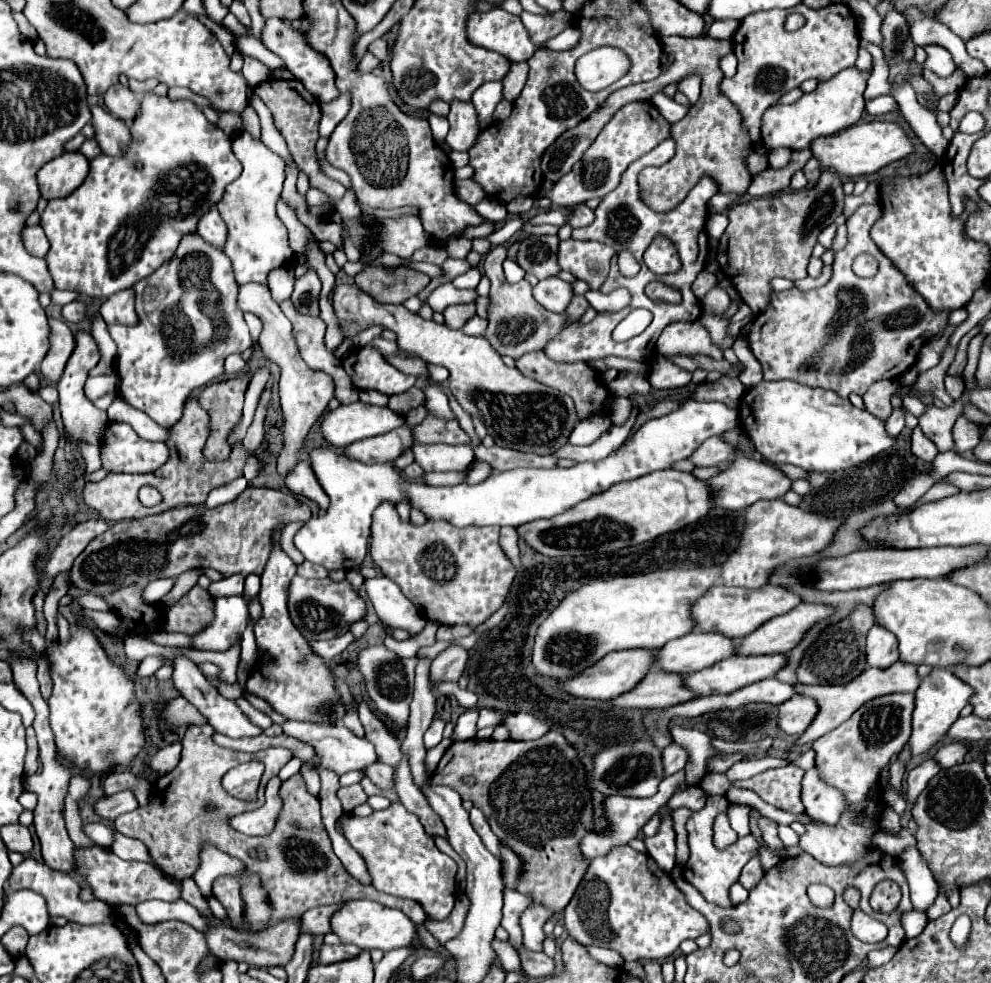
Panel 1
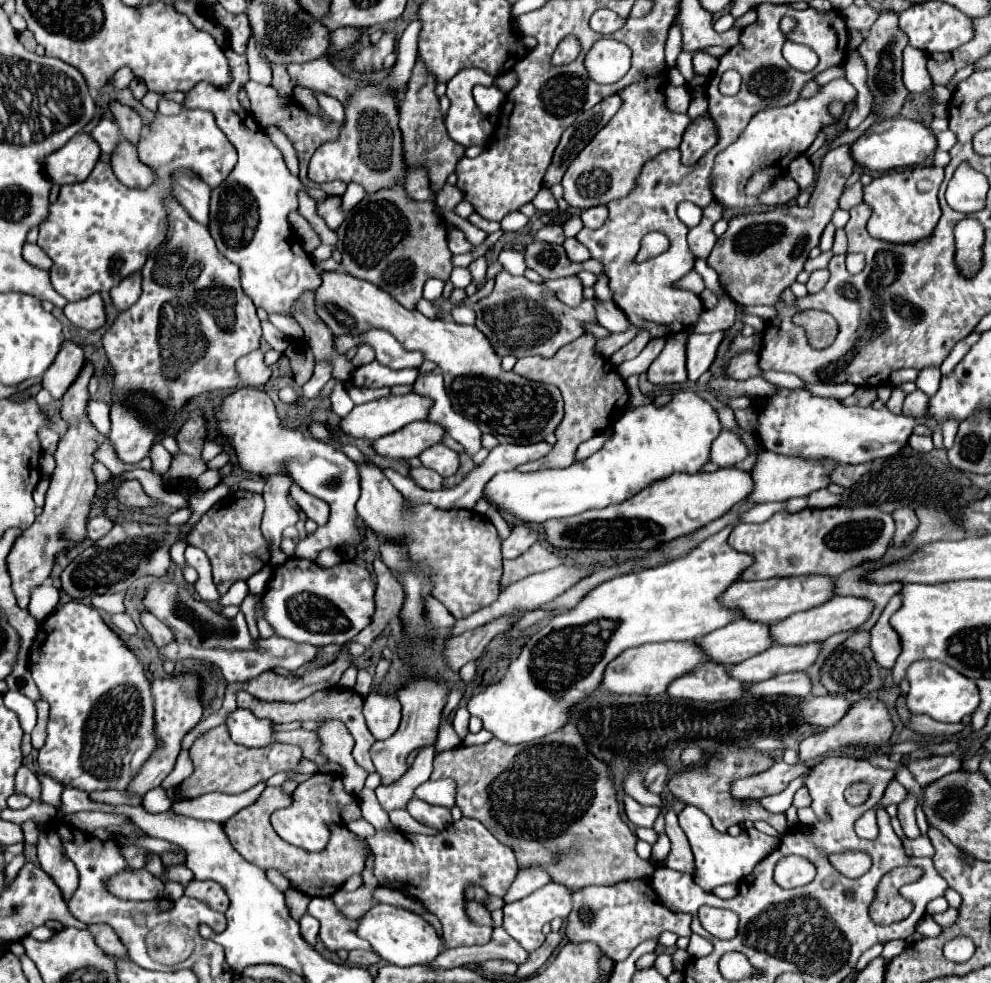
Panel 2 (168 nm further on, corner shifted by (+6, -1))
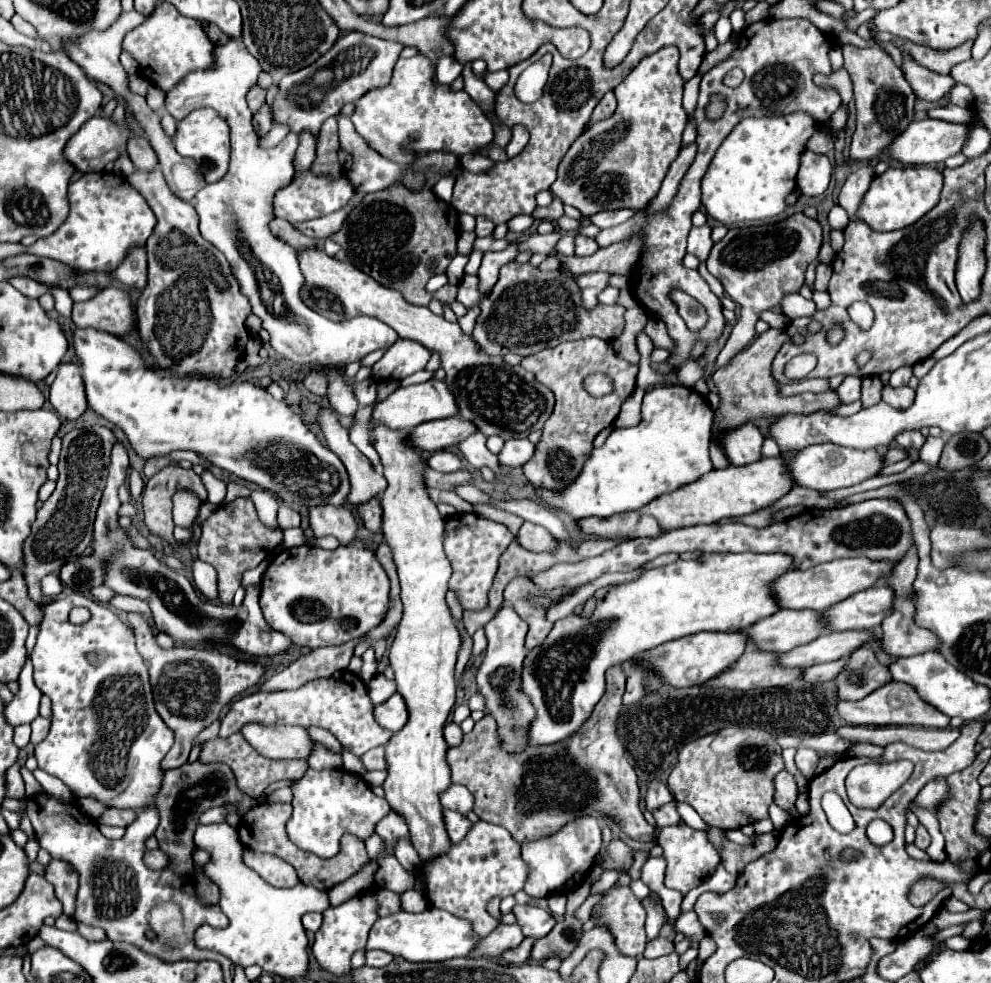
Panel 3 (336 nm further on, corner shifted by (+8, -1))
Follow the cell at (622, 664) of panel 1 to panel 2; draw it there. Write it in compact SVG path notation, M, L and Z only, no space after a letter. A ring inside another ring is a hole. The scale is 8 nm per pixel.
M662 642L662 644L642 644L636 648L624 650L616 656L604 670L602 690L614 694L636 694L636 696L656 696L662 694L664 688L682 676L684 672L694 670L704 662L704 654L694 642Z

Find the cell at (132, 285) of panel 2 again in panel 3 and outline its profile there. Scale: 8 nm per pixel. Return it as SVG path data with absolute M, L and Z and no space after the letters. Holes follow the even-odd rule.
M134 246L126 254L124 262L114 272L116 280L120 280L126 288L144 288L146 286L146 248Z

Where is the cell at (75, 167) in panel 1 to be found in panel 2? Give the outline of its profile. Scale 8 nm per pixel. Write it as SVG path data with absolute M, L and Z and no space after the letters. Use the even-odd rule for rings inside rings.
M76 134L60 150L44 158L44 170L52 184L76 184L88 178L98 162L100 148L90 134Z

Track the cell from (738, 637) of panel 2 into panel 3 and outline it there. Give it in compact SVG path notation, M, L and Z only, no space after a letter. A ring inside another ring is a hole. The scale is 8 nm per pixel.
M778 610L774 616L768 616L762 622L758 620L758 624L750 626L746 632L754 636L754 646L760 650L788 652L796 646L808 644L818 636L822 636L826 632L826 620L822 618L822 612L816 612L816 610Z

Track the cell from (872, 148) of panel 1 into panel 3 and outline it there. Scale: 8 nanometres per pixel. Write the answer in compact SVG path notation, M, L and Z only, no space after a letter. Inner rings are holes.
M926 118L920 122L912 122L910 128L906 128L906 132L898 136L898 140L890 146L890 154L894 160L900 160L904 164L936 164L962 152L968 132L970 132L968 124L952 124L944 120Z

